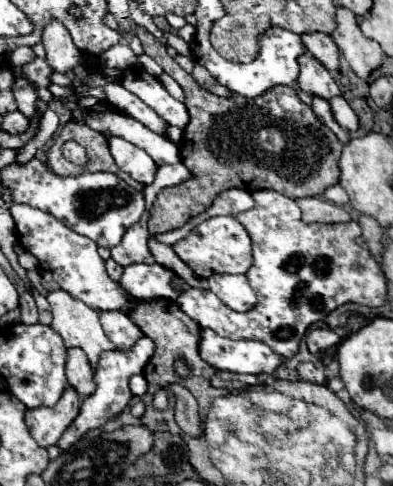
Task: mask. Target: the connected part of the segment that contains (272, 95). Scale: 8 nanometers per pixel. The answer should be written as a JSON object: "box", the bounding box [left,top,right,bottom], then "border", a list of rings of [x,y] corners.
{"box":[136,27,342,235],"border":[[[144,27],[136,29],[138,39],[142,41],[144,53],[150,55],[184,91],[186,95],[186,107],[190,113],[190,123],[184,129],[182,135],[182,161],[184,165],[192,171],[192,177],[176,187],[166,187],[158,193],[154,207],[150,211],[150,219],[148,219],[148,229],[152,235],[158,233],[166,233],[172,229],[182,227],[190,217],[206,211],[214,197],[226,189],[244,189],[244,191],[258,191],[258,189],[274,189],[282,195],[288,195],[290,199],[298,199],[298,197],[316,197],[320,193],[324,193],[324,189],[328,189],[330,185],[336,185],[340,179],[340,169],[338,169],[338,157],[342,151],[342,143],[336,139],[336,135],[322,125],[316,115],[308,109],[302,113],[286,113],[286,109],[282,109],[282,105],[278,103],[278,95],[284,93],[280,91],[280,85],[268,89],[264,95],[256,97],[256,99],[246,99],[240,95],[234,97],[216,97],[212,93],[208,93],[206,89],[200,89],[198,83],[194,81],[194,77],[190,73],[186,73],[168,53],[166,53],[166,45],[160,43],[154,35],[150,35]]]}

